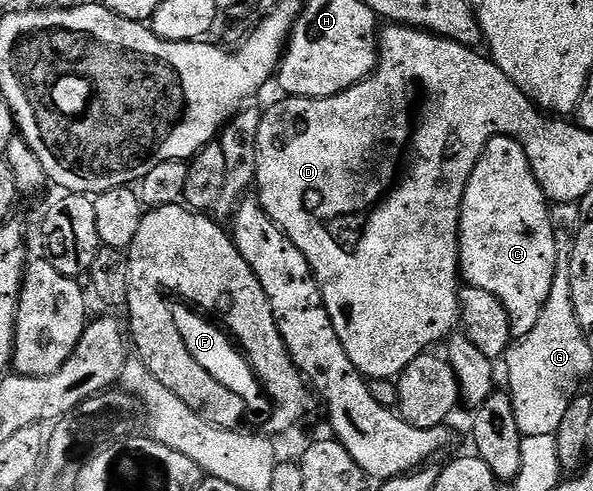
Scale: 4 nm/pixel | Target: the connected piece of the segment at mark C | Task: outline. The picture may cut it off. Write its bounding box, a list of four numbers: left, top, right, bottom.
[458,136,557,339]

